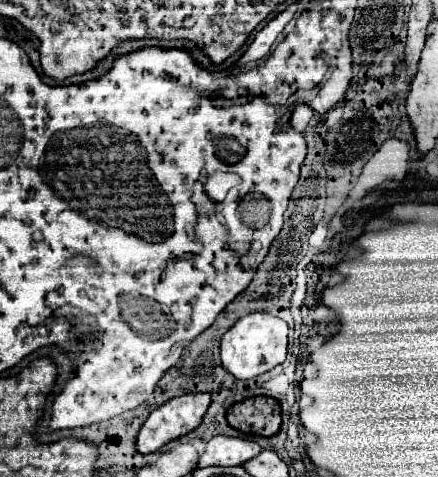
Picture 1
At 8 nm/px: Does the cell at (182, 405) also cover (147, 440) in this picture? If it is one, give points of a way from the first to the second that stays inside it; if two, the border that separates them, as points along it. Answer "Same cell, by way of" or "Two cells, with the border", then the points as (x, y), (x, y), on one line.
Same cell, by way of (172, 415), (168, 427), (151, 443)

